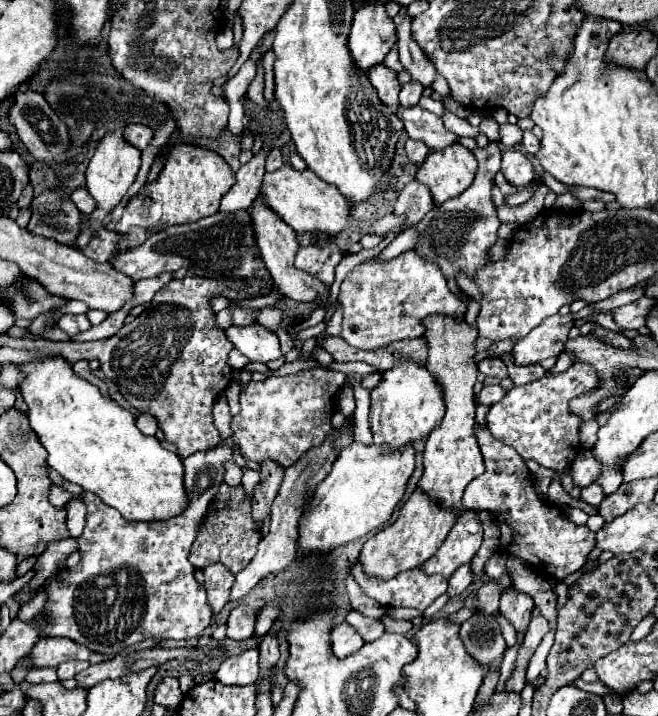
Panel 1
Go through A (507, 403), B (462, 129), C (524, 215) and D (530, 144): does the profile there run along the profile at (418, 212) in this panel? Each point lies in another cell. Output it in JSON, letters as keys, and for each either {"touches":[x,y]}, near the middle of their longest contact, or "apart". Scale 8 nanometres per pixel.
{"A":"apart","B":"apart","C":"apart","D":"apart"}

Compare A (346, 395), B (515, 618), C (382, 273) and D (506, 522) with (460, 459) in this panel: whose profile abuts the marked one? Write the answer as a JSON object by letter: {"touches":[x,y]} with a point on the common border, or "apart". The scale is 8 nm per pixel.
{"A":"apart","B":"apart","C":{"touches":[439,314]},"D":{"touches":[483,464]}}

